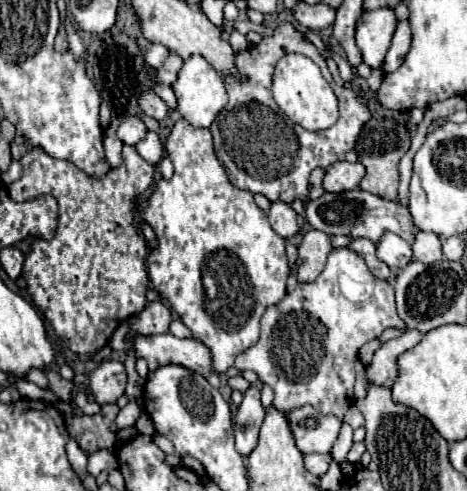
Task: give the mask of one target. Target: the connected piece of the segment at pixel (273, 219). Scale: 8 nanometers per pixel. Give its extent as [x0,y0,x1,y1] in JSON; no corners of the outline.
[269,202,299,238]

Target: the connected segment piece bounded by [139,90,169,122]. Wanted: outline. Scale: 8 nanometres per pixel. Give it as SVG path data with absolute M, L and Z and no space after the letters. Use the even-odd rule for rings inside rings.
M147 90L147 94L139 100L139 104L141 104L141 108L143 108L143 112L147 114L147 116L151 116L151 118L155 118L157 122L161 122L161 120L165 120L165 116L169 114L169 108L165 106L165 102L157 96L157 94L153 94L151 90Z

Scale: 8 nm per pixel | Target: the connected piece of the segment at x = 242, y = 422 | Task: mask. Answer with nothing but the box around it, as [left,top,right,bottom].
[234,386,265,456]

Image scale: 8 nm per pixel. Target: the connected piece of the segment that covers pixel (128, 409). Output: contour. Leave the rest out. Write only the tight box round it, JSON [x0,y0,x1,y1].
[115,402,141,428]

